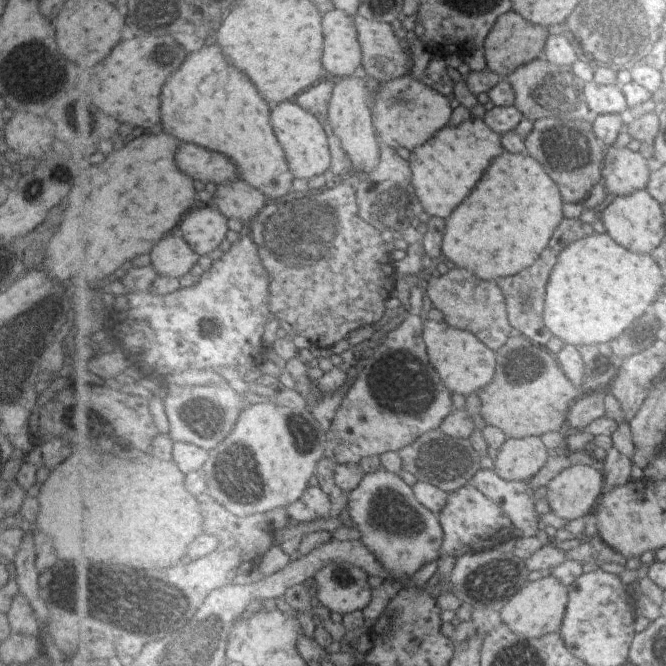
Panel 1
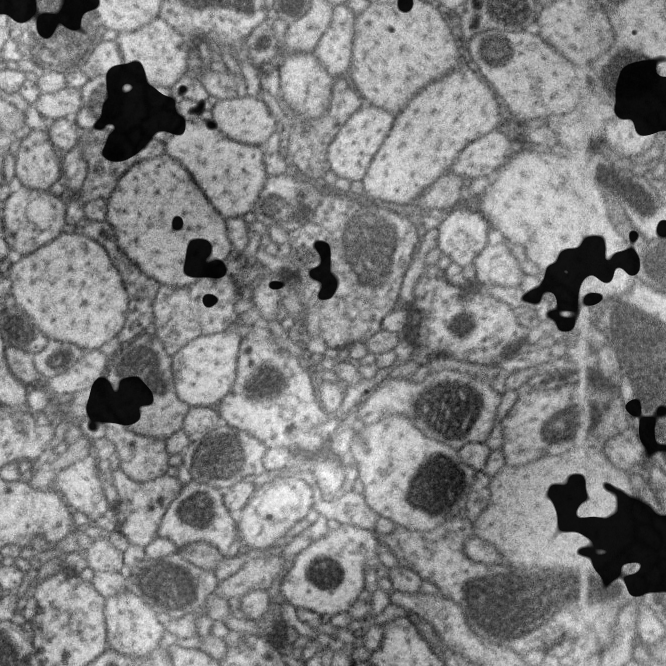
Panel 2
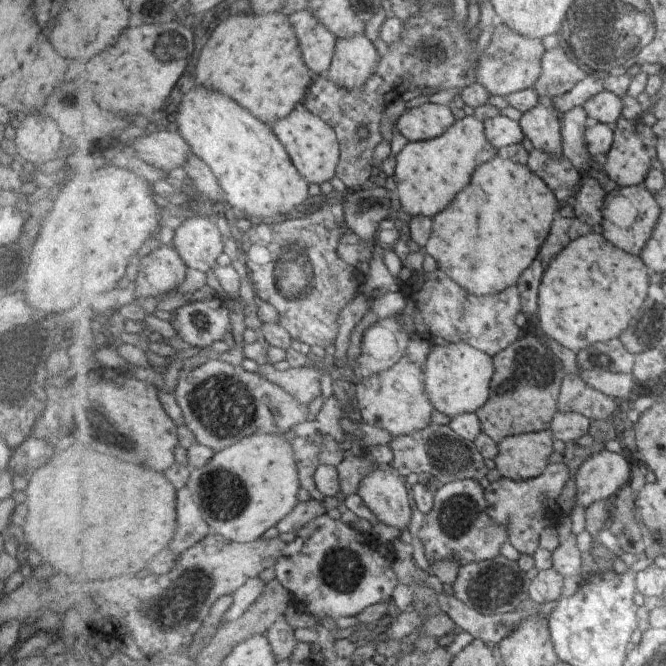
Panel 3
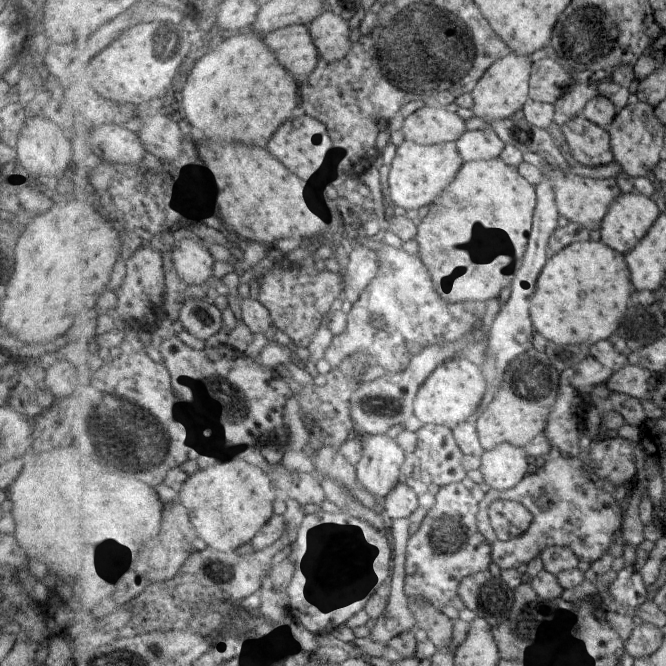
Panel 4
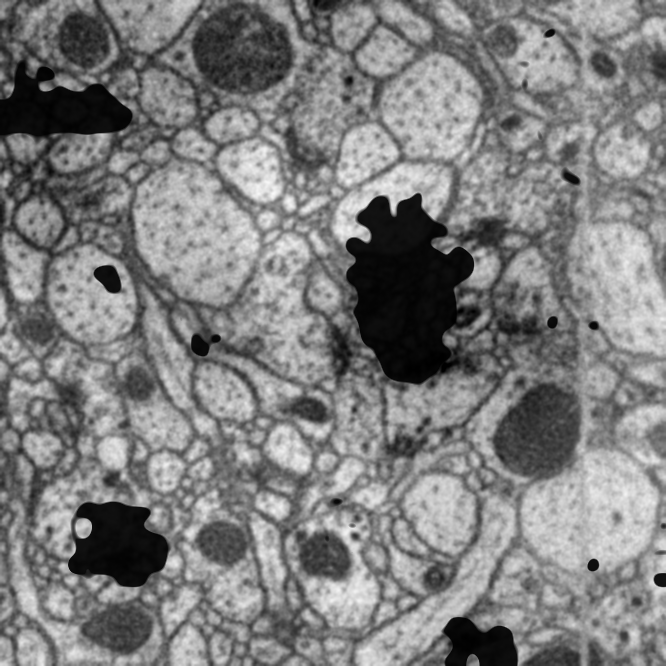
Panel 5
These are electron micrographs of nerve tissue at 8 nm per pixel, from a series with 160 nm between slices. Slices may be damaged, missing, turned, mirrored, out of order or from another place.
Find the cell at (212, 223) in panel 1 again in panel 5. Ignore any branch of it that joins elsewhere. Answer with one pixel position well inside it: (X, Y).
(478, 271)

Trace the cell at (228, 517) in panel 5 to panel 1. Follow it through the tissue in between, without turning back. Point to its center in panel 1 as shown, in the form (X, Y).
(469, 520)

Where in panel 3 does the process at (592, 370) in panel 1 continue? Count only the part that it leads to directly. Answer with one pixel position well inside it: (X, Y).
(611, 357)

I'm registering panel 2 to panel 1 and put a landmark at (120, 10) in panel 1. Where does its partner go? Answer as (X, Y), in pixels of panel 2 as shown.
(545, 10)

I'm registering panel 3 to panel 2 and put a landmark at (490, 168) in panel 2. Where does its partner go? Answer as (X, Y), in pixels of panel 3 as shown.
(175, 168)

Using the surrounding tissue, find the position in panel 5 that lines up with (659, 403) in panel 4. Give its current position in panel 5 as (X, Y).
(6, 403)

